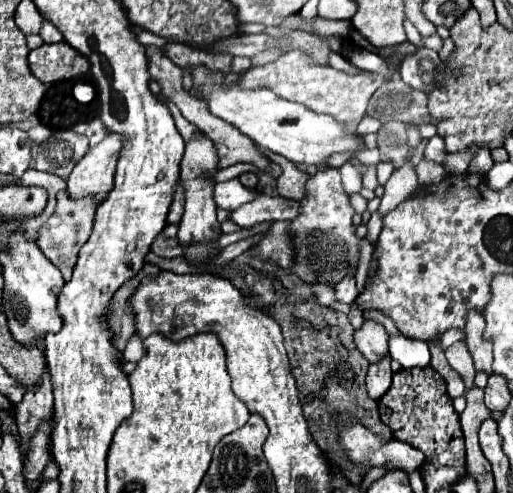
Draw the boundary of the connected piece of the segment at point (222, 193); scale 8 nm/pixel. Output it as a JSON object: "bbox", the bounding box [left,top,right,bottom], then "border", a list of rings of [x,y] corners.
{"bbox":[213,178,257,210],"border":[[[237,178],[227,180],[227,182],[219,182],[213,188],[215,204],[223,210],[235,210],[235,208],[251,202],[255,196],[257,196],[257,192],[245,188]]]}

